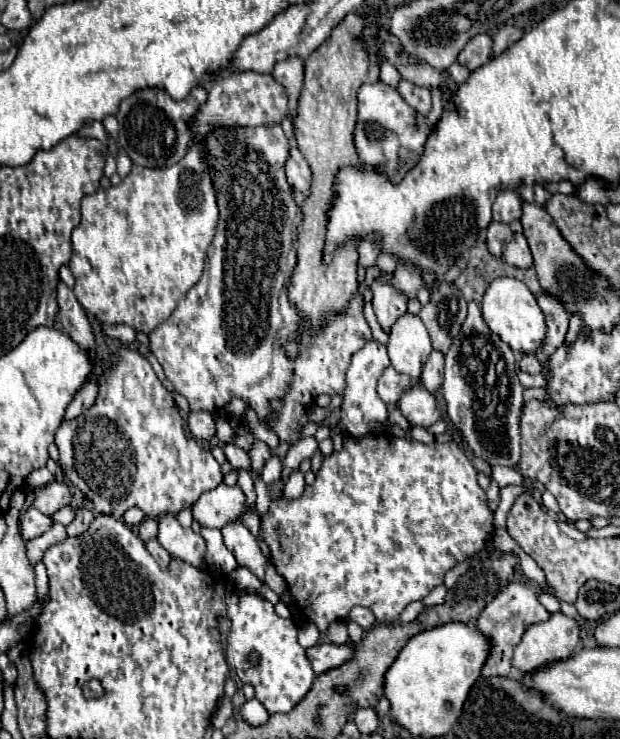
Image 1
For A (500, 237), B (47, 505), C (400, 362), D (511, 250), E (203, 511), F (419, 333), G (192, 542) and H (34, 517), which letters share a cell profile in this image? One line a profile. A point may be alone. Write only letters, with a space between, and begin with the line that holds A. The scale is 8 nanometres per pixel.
A
B
C F
D
E
G
H

